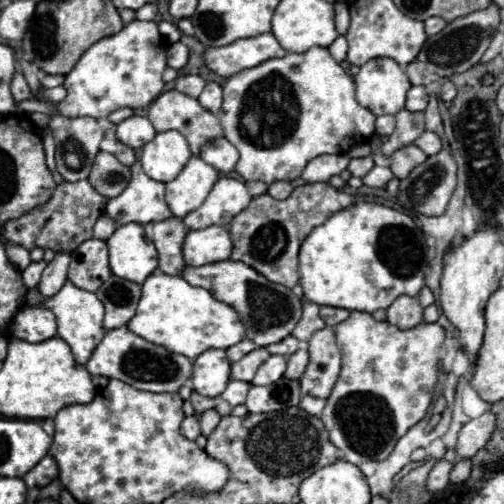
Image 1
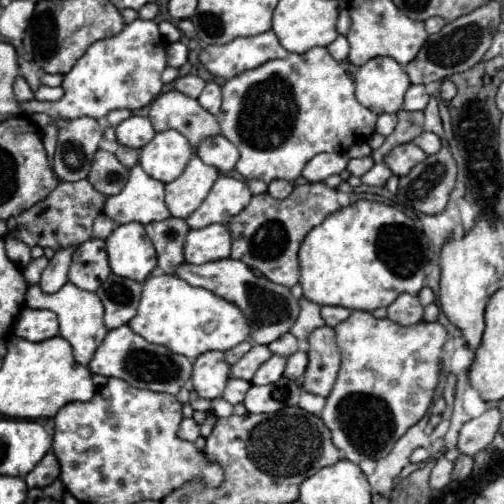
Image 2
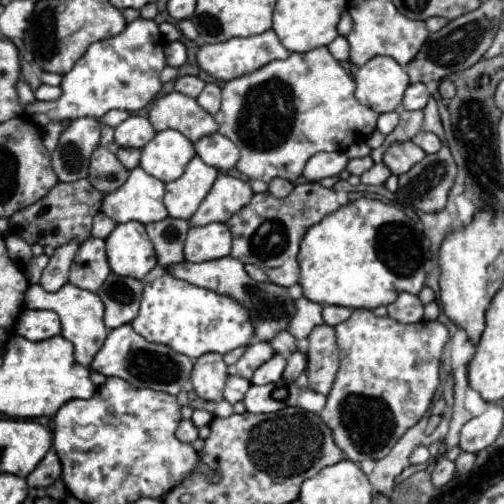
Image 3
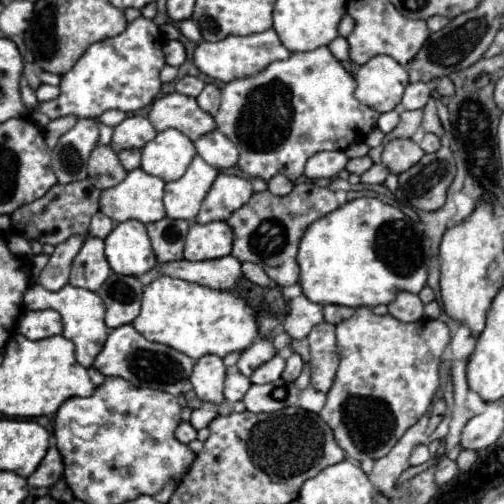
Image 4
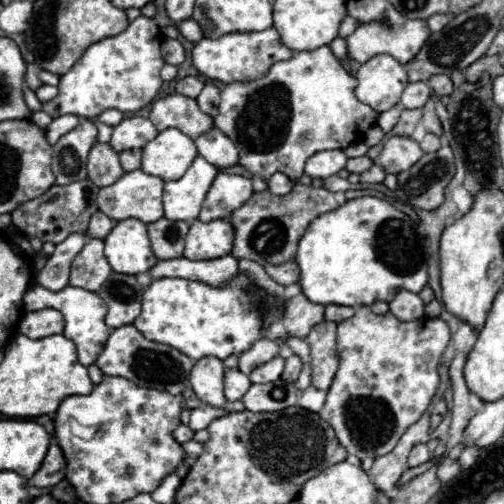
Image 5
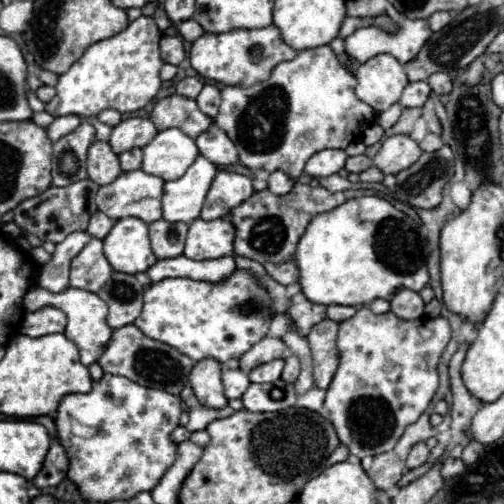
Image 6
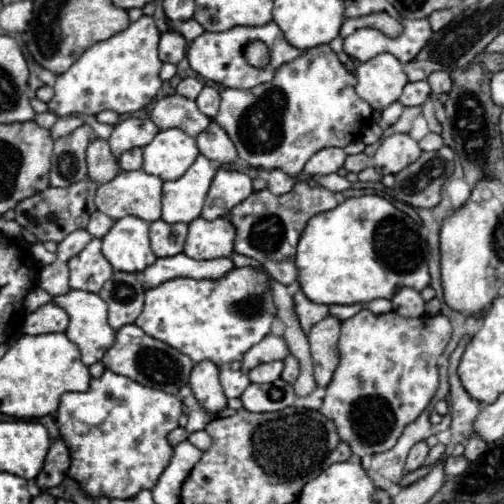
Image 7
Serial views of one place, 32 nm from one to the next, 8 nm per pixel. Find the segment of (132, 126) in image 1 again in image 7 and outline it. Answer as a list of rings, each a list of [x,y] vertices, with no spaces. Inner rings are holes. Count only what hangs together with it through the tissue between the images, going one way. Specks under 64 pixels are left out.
[[[126,118],[124,122],[114,126],[114,132],[112,132],[108,144],[112,148],[112,154],[118,158],[122,152],[132,150],[134,146],[142,148],[142,146],[150,144],[156,134],[158,134],[158,128],[150,118],[146,118],[146,120]]]

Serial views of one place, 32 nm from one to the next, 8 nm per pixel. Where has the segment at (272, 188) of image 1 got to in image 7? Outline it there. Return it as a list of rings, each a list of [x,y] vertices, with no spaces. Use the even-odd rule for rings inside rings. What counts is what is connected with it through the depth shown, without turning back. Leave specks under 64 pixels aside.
[[[272,170],[272,172],[268,174],[268,190],[270,190],[272,194],[286,194],[286,192],[292,190],[294,184],[296,184],[296,178],[288,176],[288,174],[282,172],[282,170]]]

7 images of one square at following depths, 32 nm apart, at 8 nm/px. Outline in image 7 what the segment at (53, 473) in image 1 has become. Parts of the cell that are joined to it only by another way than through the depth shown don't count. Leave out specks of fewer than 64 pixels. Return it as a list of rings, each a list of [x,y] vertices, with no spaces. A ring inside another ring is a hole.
[[[58,438],[50,446],[50,452],[46,456],[46,462],[44,462],[44,468],[38,474],[38,478],[36,478],[38,486],[40,488],[54,488],[54,486],[58,486],[64,480],[64,476],[68,474],[68,468],[70,468],[70,450],[64,444],[64,440]]]

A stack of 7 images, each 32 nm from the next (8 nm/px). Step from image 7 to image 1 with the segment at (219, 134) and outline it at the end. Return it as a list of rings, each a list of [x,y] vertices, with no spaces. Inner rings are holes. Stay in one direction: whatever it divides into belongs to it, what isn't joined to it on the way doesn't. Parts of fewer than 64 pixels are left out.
[[[214,138],[210,142],[206,142],[202,148],[200,148],[200,158],[214,166],[218,172],[222,174],[228,174],[234,170],[236,162],[238,162],[238,150],[226,140],[226,138]]]

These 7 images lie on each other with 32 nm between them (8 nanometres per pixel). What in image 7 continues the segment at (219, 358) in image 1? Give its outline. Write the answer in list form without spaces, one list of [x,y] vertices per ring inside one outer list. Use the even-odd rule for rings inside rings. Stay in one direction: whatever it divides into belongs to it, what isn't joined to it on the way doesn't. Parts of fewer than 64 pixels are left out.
[[[198,362],[192,368],[192,376],[190,376],[190,388],[192,388],[196,400],[210,414],[218,414],[226,408],[226,396],[220,388],[218,374],[220,374],[220,370],[216,364]]]

